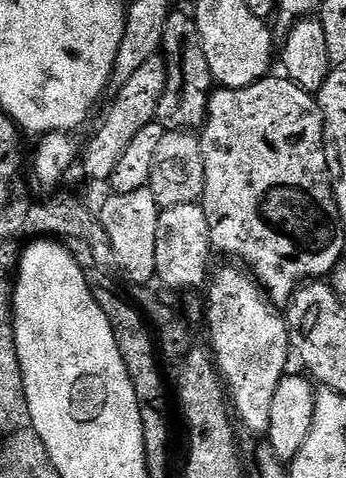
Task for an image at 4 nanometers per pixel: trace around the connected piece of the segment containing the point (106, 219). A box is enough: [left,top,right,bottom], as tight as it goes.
[96,186,160,284]

